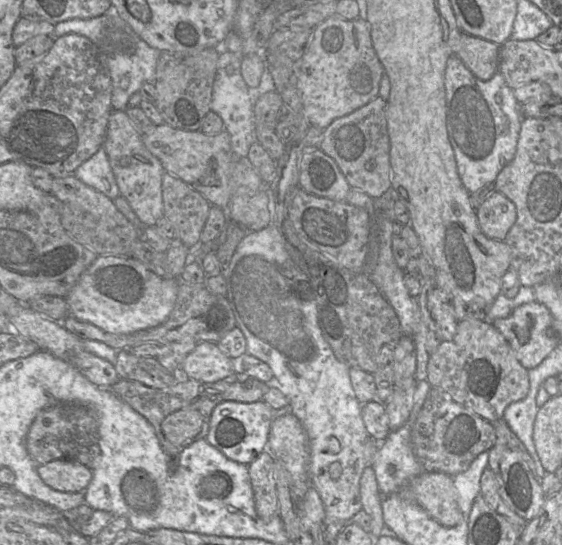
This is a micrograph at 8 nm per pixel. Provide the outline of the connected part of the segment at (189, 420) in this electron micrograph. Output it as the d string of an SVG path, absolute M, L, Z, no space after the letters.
M180 409L169 414L161 424L169 442L181 445L198 435L202 429L203 416L195 409Z

